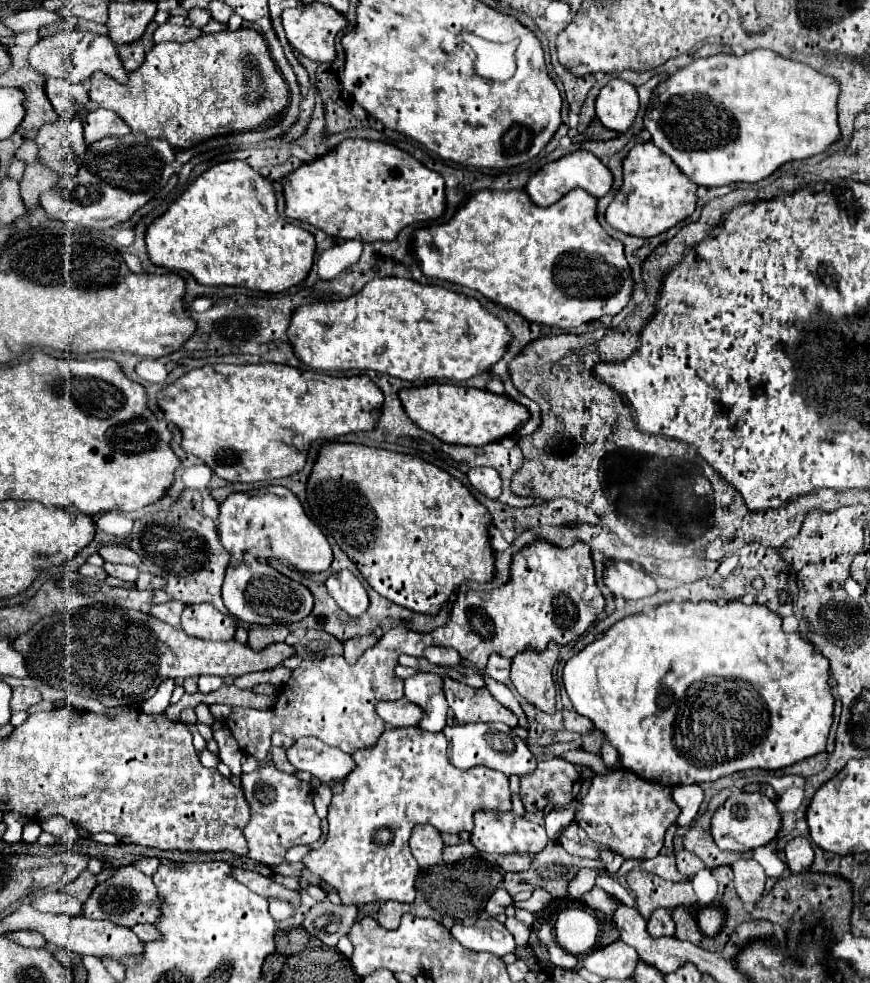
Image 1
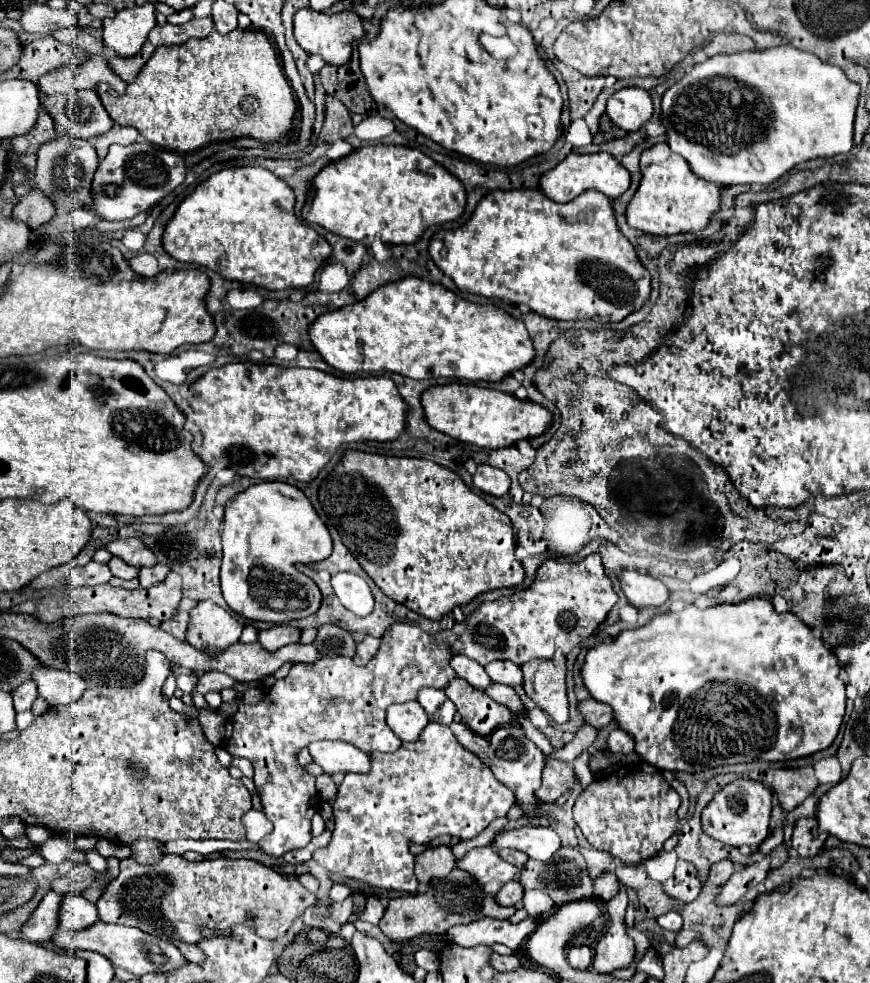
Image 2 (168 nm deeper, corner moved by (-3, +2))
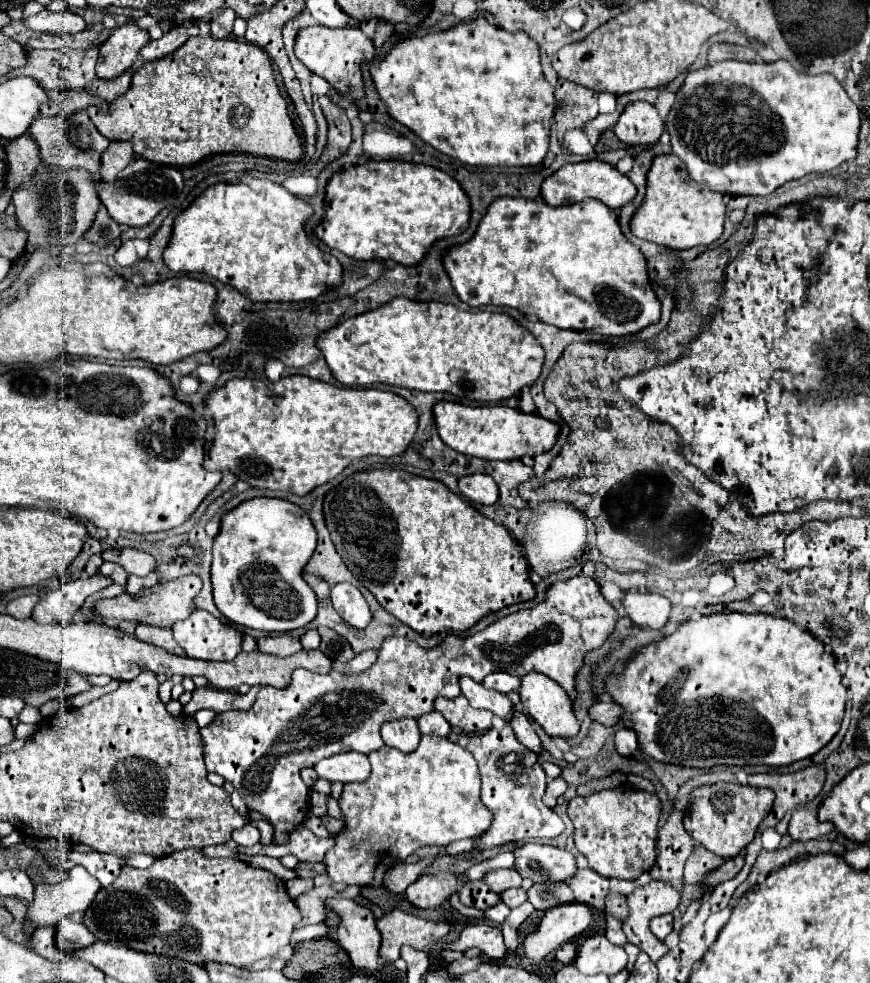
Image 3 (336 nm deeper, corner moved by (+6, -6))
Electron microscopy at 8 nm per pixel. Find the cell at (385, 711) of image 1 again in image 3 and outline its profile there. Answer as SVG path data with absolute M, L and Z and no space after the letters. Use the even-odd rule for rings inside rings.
M399 718L383 724L381 736L387 746L393 746L401 752L413 752L421 740L421 732L417 728L415 718Z

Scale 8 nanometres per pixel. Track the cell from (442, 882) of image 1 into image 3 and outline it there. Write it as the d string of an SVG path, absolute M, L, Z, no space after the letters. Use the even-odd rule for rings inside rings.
M391 910L377 920L377 928L381 932L381 950L379 956L383 960L401 958L403 946L413 946L415 950L425 950L429 944L445 938L449 934L449 924L433 922L425 918L417 918L413 914Z

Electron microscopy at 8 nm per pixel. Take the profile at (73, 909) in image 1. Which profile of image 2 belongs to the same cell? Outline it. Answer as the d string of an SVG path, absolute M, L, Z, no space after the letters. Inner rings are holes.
M70 894L60 908L60 926L70 932L84 930L92 926L96 920L98 912L94 910L94 904L90 904L80 894Z

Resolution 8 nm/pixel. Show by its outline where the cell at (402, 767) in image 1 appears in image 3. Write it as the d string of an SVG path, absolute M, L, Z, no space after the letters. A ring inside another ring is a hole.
M423 736L419 748L411 754L403 754L395 748L383 746L369 754L371 776L361 784L345 784L339 808L343 814L343 828L333 834L335 848L327 852L323 864L327 866L327 876L331 882L355 884L361 888L377 888L383 886L389 864L383 864L385 854L389 854L391 862L401 864L409 854L413 854L421 846L439 846L445 848L451 842L463 838L481 836L491 826L491 812L481 802L481 784L479 784L479 768L475 758L465 748L459 748L449 738L443 736Z

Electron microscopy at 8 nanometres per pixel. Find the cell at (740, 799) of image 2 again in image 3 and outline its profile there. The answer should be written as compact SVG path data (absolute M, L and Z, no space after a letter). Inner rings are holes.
M727 782L701 786L691 792L691 806L683 818L683 824L689 836L695 842L703 844L709 852L721 858L735 858L755 838L755 832L761 820L769 814L773 800L775 794L769 788L751 788L751 786L739 786Z

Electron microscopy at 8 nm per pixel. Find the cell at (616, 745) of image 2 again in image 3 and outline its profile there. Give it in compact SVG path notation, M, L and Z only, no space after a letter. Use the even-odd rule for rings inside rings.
M621 728L615 734L615 750L621 756L631 756L637 750L637 736L629 728Z

